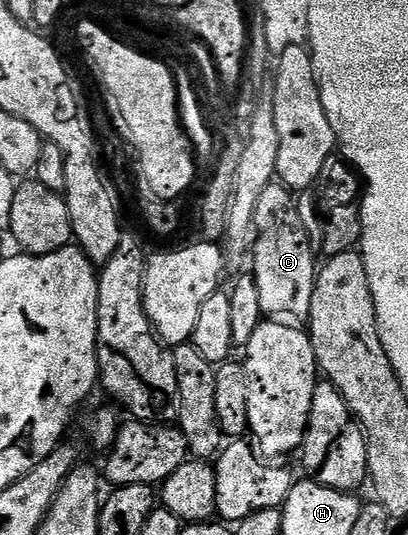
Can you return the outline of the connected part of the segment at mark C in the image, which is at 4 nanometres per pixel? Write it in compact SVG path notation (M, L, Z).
M281 183L264 187L260 194L260 199L256 202L254 220L256 236L252 250L252 275L256 279L256 288L260 290L260 307L263 314L281 315L286 319L306 319L309 318L312 307L316 249L312 244L311 234L309 237L302 226L302 217L298 214L294 197L295 194Z

